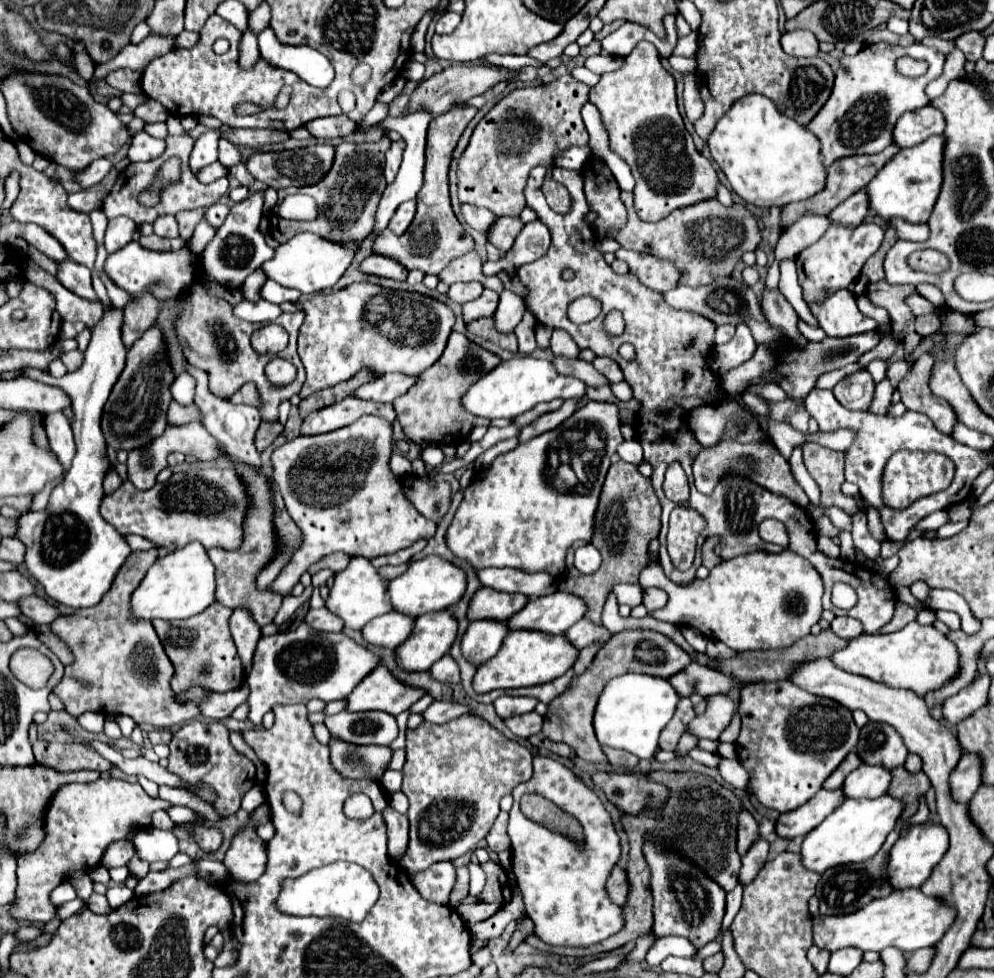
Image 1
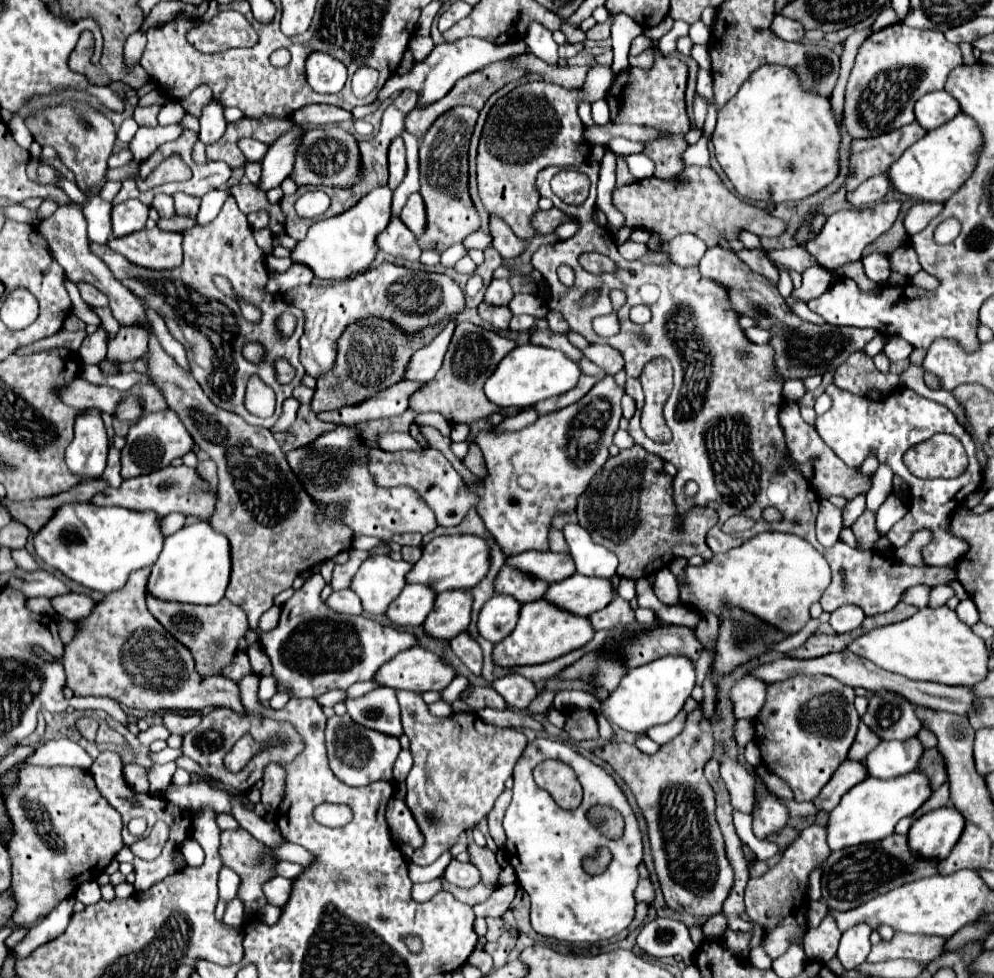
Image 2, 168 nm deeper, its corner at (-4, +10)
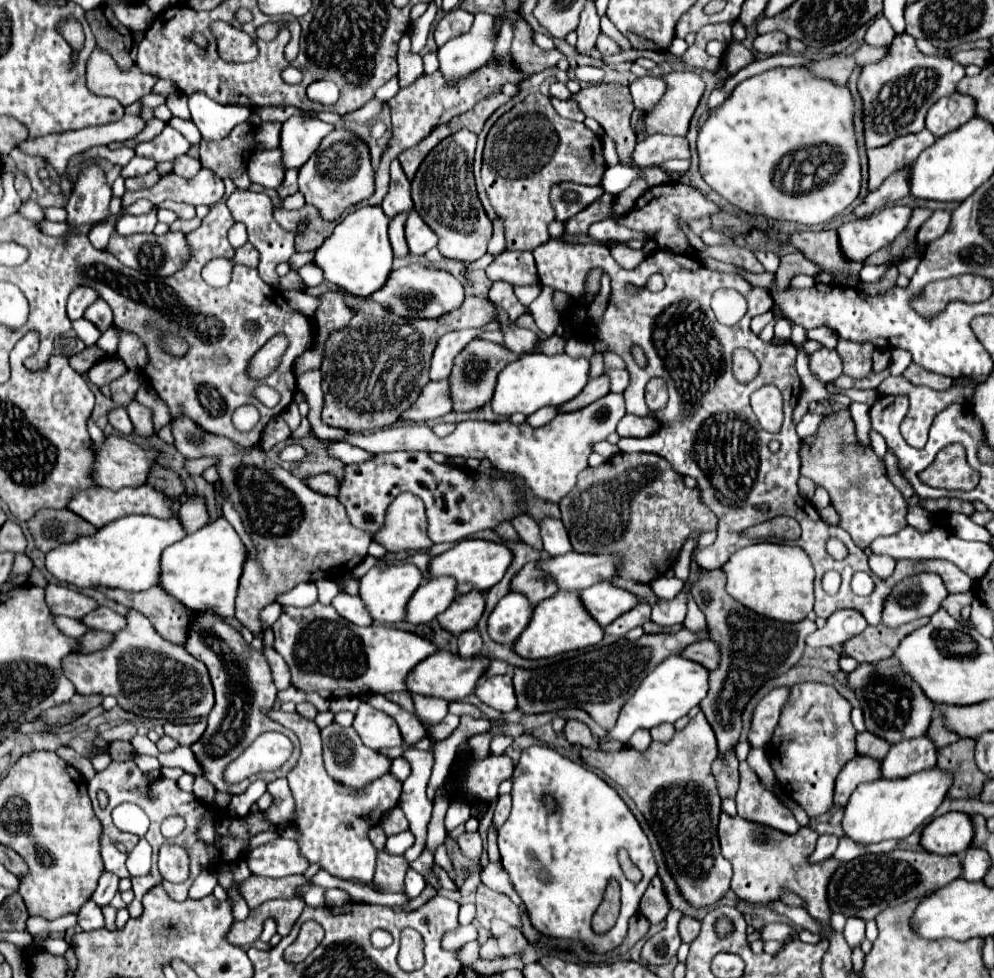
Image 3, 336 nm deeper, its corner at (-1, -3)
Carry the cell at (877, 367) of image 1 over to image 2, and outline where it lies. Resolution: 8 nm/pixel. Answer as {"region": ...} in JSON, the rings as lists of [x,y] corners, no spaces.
{"region":[[[891,337],[883,351],[889,357],[889,361],[897,361],[897,359],[907,359],[913,347],[909,347],[909,343],[905,343],[905,339],[901,337]]]}

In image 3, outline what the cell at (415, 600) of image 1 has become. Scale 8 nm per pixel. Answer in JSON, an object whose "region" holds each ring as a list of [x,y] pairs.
{"region":[[[462,540],[454,548],[446,550],[444,554],[438,554],[430,558],[428,562],[428,578],[438,578],[438,576],[452,576],[456,580],[456,594],[466,594],[472,590],[486,592],[494,584],[498,584],[510,566],[510,550],[504,544],[494,544],[486,540]]]}

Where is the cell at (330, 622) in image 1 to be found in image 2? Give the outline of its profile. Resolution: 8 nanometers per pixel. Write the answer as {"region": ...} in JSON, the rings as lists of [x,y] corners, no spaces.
{"region":[[[341,589],[341,591],[333,591],[331,597],[327,599],[327,605],[333,607],[335,611],[341,613],[349,613],[349,615],[361,615],[363,607],[361,607],[361,599],[357,597],[355,591],[351,589]]]}

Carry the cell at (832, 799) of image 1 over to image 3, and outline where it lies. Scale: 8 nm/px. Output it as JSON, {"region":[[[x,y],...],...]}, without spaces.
{"region":[[[856,756],[852,758],[842,772],[838,774],[836,788],[834,788],[834,806],[846,806],[850,794],[854,788],[862,782],[874,782],[880,778],[880,762],[870,760],[866,756]]]}

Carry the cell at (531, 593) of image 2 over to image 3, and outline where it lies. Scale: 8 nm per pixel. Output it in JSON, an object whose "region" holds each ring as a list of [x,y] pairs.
{"region":[[[530,562],[526,564],[512,580],[512,590],[524,594],[532,606],[536,606],[538,602],[550,598],[556,594],[556,584],[554,580],[548,580],[542,572],[538,572],[536,564]]]}

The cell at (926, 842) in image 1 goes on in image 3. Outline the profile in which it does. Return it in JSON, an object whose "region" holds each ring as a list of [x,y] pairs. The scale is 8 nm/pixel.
{"region":[[[948,812],[934,818],[922,832],[920,844],[926,852],[952,856],[968,850],[974,836],[972,820],[962,812]]]}

